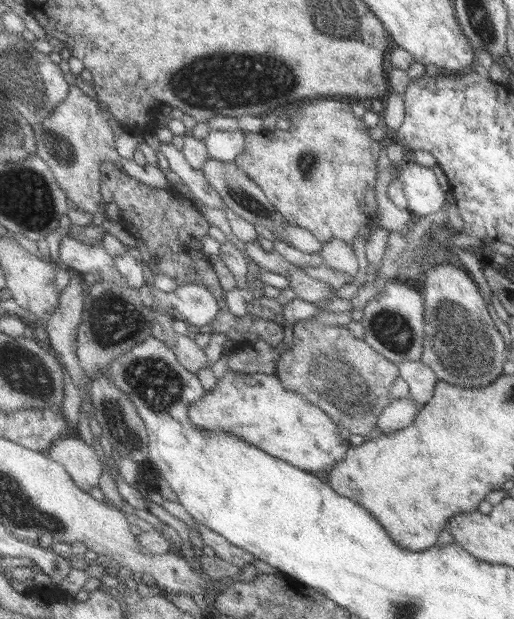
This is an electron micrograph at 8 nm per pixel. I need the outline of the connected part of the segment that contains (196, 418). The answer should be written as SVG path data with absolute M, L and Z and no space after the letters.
M227 369L215 381L214 388L204 390L202 396L190 404L186 415L196 429L234 435L240 441L310 473L334 466L350 446L326 413L306 401L300 393L284 389L272 374L247 374Z

